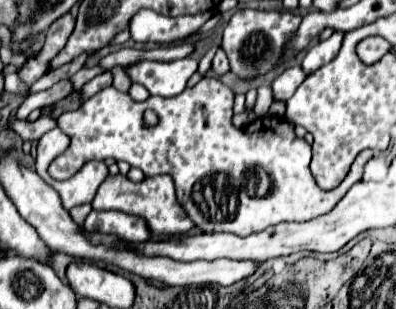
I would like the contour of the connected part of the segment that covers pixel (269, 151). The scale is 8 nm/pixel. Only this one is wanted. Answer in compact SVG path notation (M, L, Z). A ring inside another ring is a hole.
M203 77L195 87L187 87L183 93L177 97L149 97L145 101L133 101L127 93L117 91L115 87L107 87L87 99L77 111L67 111L61 113L57 119L57 125L69 135L71 143L69 147L55 157L55 161L49 165L49 175L55 177L57 181L73 177L87 161L105 161L107 157L113 157L115 161L127 161L131 167L139 167L145 177L155 177L155 175L171 175L177 191L177 201L189 215L189 219L199 227L201 231L225 231L225 233L235 233L239 237L247 237L251 233L259 233L275 223L281 221L307 221L317 215L323 215L333 209L335 201L347 193L347 189L361 181L363 175L363 165L373 157L373 151L361 151L351 165L347 177L341 181L339 187L331 191L323 191L311 171L309 165L312 158L311 144L304 138L295 135L295 127L287 123L285 119L279 117L257 117L243 129L235 129L231 125L231 115L233 114L234 92L223 85L219 79L213 77ZM145 109L155 109L159 115L159 125L157 127L145 127L143 125L143 111ZM261 171L267 175L261 181Z

